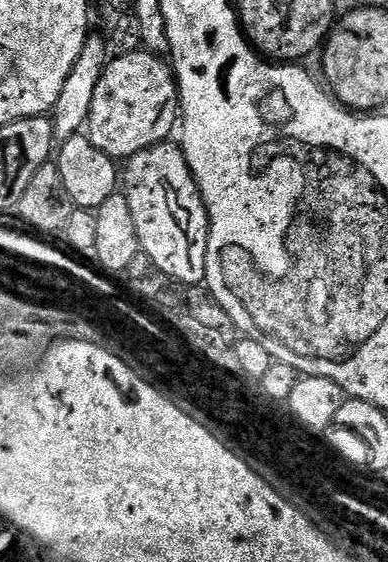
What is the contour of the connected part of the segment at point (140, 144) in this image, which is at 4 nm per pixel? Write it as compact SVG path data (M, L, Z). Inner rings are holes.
M140 51L108 60L97 91L93 91L85 136L97 151L113 159L129 159L149 147L164 144L174 129L176 132L180 117L179 86L172 66L162 56Z

